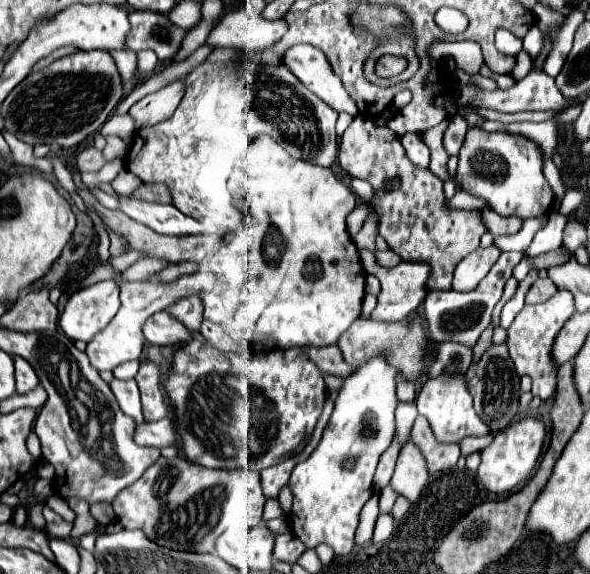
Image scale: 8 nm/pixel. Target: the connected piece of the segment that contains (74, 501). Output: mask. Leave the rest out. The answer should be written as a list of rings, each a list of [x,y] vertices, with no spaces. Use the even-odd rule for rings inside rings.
[[[65,498],[70,508],[76,513],[76,519],[74,526],[69,536],[69,540],[77,540],[79,536],[83,536],[89,532],[97,530],[97,522],[93,520],[93,517],[89,513],[89,505],[86,501],[77,498]]]

